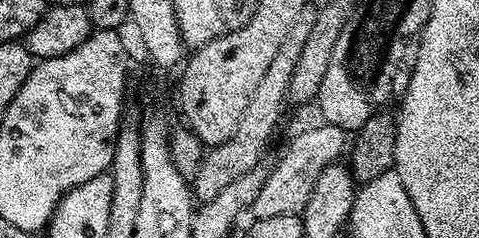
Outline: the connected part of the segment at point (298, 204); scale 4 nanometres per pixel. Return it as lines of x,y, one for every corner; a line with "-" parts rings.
319,124
296,134
292,143
284,150
284,155
276,162
276,167
265,173
262,189
254,199
250,214
253,219
266,216
290,216
291,214
303,215
306,200
310,200
310,192
314,192
314,180
322,176
322,168
333,165
336,158
345,153
346,134
337,126

